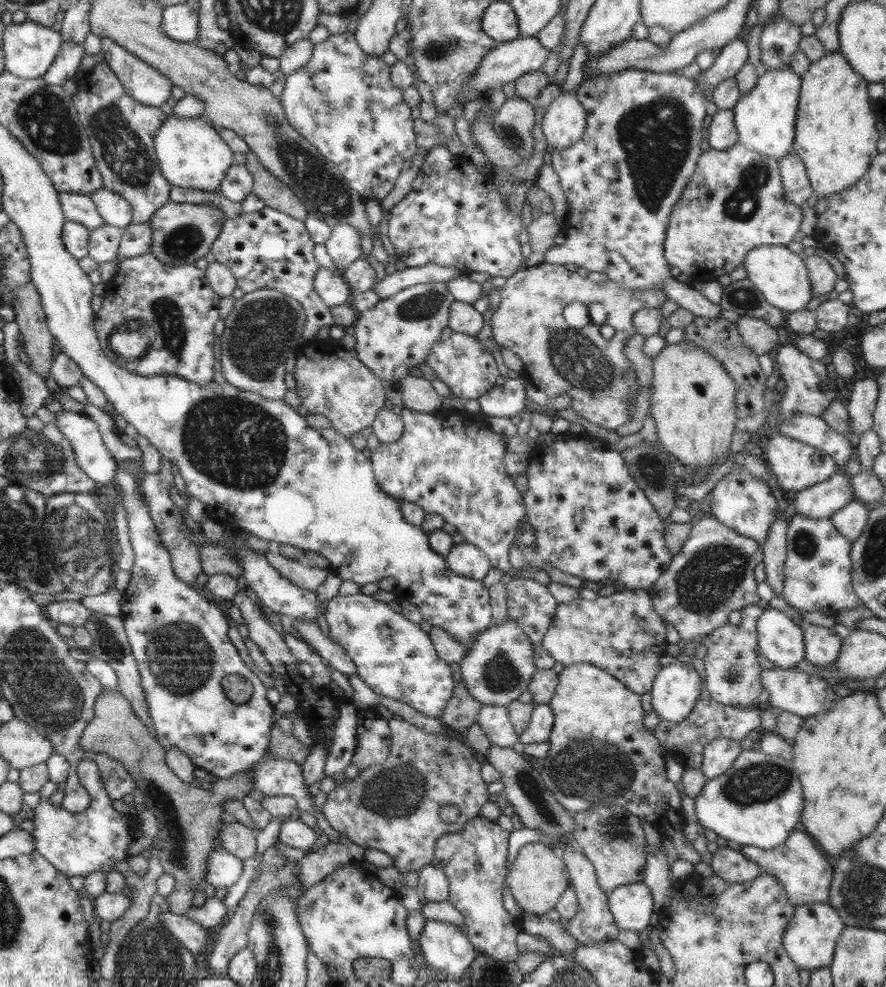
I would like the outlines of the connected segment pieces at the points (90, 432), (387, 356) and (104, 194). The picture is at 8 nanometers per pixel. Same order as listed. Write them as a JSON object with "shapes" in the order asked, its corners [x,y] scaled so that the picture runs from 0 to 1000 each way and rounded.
{"shapes":[[[[70,414],[63,418],[63,433],[81,449],[86,469],[113,490],[130,488],[132,466],[117,451],[109,430],[97,419]]],[[[482,286],[456,292],[416,314],[405,316],[396,332],[402,342],[402,362],[420,374],[426,383],[451,387],[463,379],[462,373],[481,367],[488,349],[506,328],[512,299],[501,286]]],[[[117,190],[100,198],[119,227],[142,231],[149,225],[149,208],[135,198]]]]}

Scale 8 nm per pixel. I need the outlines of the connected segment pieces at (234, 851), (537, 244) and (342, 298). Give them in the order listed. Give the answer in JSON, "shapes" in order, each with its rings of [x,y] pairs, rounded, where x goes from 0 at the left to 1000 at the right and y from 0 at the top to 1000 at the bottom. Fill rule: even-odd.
{"shapes":[[[[254,829],[247,837],[247,849],[251,859],[273,872],[288,867],[289,843],[271,834],[271,832]]],[[[612,216],[608,221],[602,223],[594,231],[598,239],[600,257],[595,261],[595,270],[603,270],[614,265],[615,256],[626,248],[625,242],[634,234],[634,230],[628,225],[623,216]]],[[[359,272],[354,280],[354,293],[366,308],[371,311],[395,307],[397,301],[397,294],[384,276],[370,274],[370,272]]]]}

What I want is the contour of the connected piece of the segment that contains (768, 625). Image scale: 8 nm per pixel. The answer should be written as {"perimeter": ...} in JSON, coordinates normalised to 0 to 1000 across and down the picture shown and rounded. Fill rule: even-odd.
{"perimeter":[[[867,616],[854,629],[856,662],[865,666],[869,671],[886,678],[896,678],[909,669],[909,653],[906,648],[906,636],[895,630],[895,626],[883,620]]]}

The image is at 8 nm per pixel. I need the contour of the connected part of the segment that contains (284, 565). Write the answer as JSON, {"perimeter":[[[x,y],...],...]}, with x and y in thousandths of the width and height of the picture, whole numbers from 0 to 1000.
{"perimeter":[[[312,556],[299,559],[299,564],[312,580],[342,598],[357,599],[370,585],[371,578],[350,573],[344,568],[323,565]]]}

